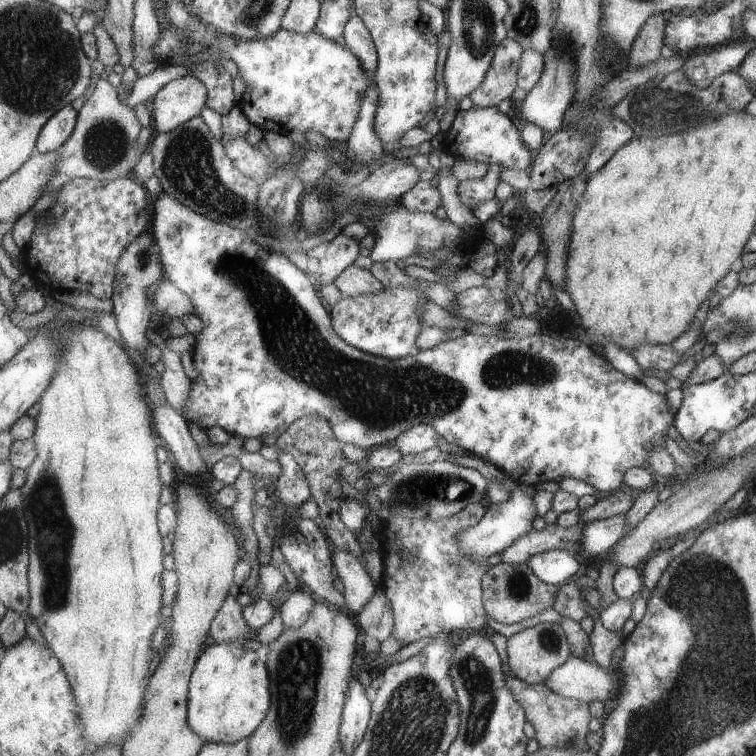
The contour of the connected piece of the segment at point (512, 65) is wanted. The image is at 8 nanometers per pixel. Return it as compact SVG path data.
M507 36L497 47L491 68L481 86L470 94L470 100L481 108L501 104L505 98L513 96L518 86L518 70L524 48Z

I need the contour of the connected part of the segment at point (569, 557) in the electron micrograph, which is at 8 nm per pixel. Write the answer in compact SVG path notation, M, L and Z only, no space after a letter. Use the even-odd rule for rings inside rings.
M551 549L532 556L527 564L542 581L561 588L579 572L583 560L580 556L573 555L571 551Z

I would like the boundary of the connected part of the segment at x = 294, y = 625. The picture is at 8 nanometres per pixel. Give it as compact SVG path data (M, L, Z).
M301 585L290 593L289 598L280 606L280 618L284 629L298 629L303 626L316 607L316 599Z

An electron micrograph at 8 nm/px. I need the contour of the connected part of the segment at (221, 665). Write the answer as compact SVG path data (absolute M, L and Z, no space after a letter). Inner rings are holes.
M210 641L192 672L188 692L188 721L191 728L209 743L232 745L249 739L267 718L271 707L272 682L267 662L259 660L254 651L246 650L244 643L245 641L219 645Z

